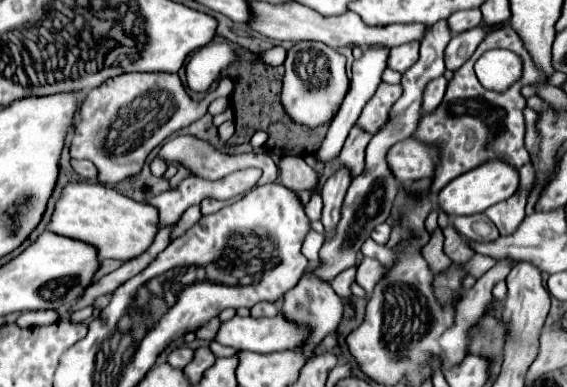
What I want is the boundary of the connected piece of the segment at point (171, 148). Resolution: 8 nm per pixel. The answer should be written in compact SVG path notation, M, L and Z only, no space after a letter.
M177 136L177 138L171 138L163 144L159 156L163 160L169 160L169 162L177 162L185 168L189 168L195 176L201 176L201 178L207 178L207 180L221 180L225 178L227 174L231 172L237 172L237 170L245 170L245 168L261 168L263 176L259 178L257 186L263 186L263 184L273 184L277 180L277 164L273 162L273 158L269 154L255 154L255 152L247 152L247 154L239 154L239 156L227 156L227 154L221 154L217 152L211 144L207 142L201 142L201 140L195 140L191 136Z

